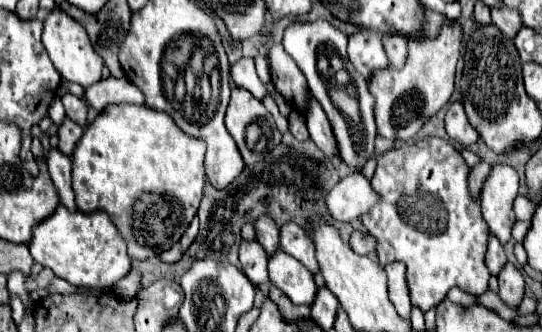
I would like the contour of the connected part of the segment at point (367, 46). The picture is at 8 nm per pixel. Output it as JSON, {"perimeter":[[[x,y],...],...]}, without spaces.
{"perimeter":[[[359,30],[351,34],[347,54],[349,54],[349,62],[365,78],[369,78],[373,70],[387,68],[389,64],[381,44],[381,34],[373,30]]]}

